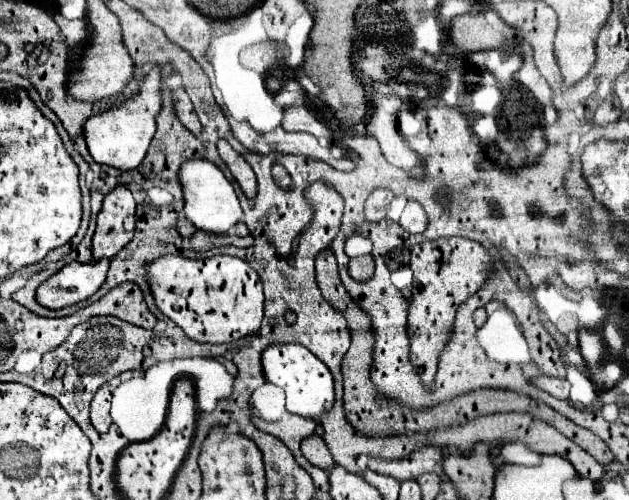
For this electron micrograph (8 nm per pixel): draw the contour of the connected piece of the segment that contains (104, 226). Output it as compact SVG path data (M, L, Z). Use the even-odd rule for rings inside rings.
M117 185L105 197L97 215L97 229L91 247L95 261L101 257L115 257L133 239L133 233L127 233L123 227L123 221L129 215L135 215L135 199L125 185Z

